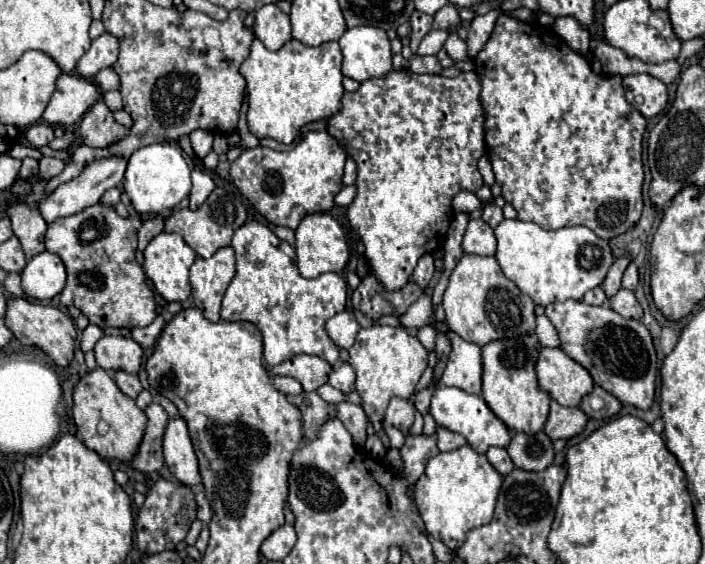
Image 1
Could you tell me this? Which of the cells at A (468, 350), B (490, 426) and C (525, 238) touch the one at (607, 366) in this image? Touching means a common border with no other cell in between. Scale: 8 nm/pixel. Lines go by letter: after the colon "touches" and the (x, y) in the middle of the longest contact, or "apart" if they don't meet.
A: apart
B: apart
C: touches (563, 300)

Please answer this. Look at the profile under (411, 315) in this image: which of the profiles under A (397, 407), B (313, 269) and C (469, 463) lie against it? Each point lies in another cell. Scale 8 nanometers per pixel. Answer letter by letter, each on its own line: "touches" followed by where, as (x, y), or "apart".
A: apart
B: apart
C: apart

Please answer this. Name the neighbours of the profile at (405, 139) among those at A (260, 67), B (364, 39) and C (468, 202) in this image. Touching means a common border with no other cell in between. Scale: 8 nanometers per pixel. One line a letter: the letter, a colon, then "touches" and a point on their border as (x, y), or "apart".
A: touches (340, 106)
B: touches (377, 77)
C: touches (455, 195)

